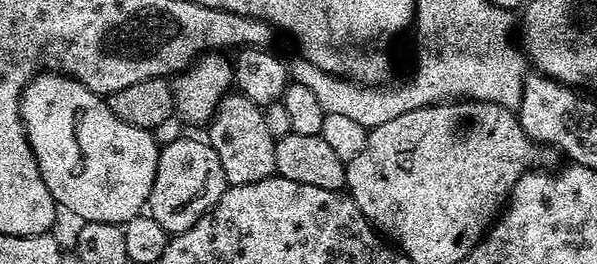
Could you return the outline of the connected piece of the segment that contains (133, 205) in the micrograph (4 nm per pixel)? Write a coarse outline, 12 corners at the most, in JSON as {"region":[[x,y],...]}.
{"region":[[51,72],[20,120],[57,207],[121,224],[145,209],[153,131]]}

